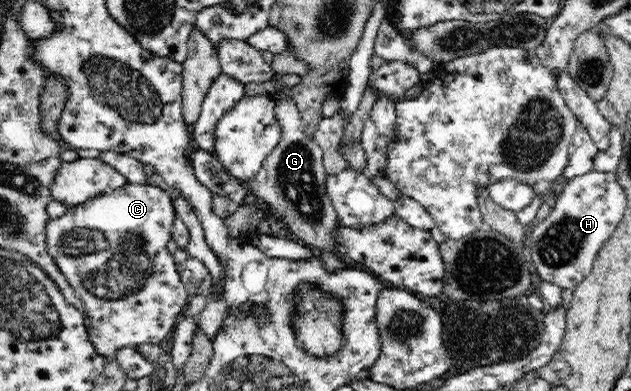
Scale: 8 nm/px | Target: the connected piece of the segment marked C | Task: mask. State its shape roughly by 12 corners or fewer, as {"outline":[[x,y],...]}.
{"outline":[[168,193],[48,220],[99,356],[164,345],[187,307]]}

